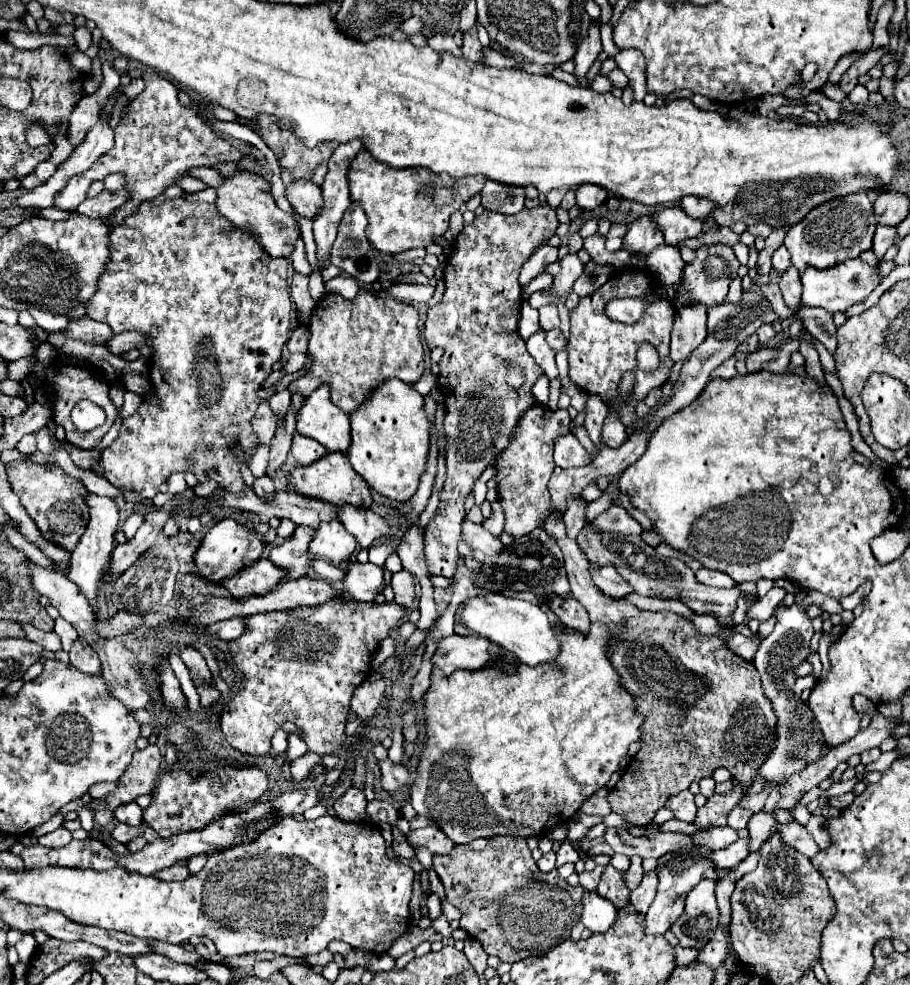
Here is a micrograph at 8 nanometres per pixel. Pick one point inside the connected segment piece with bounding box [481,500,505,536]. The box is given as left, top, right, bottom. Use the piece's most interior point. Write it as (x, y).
(494, 524)

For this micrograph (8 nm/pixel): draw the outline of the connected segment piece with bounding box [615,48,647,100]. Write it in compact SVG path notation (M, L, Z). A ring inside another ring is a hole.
M621 50L615 56L617 66L625 72L625 76L629 78L629 86L633 88L635 100L643 100L647 90L645 90L645 60L643 54L639 50Z

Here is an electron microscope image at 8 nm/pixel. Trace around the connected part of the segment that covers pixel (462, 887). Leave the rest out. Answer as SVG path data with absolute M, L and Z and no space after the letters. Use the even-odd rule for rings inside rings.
M493 836L479 838L463 846L453 846L449 854L433 856L433 870L445 884L447 900L461 910L461 928L483 944L483 950L497 956L501 962L517 962L529 956L541 956L561 944L571 936L571 928L581 920L583 896L587 890L583 886L569 886L559 878L557 870L541 874L533 862L532 852L525 838L513 836Z

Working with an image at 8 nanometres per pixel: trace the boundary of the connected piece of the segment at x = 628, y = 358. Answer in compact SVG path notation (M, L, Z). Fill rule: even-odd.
M625 270L609 278L599 290L579 300L579 306L571 310L571 336L569 336L569 376L571 380L589 394L599 394L607 404L617 404L621 408L621 420L631 428L635 424L635 406L637 400L643 400L651 388L663 386L667 382L673 362L669 360L669 336L674 325L675 308L667 302L655 302L649 306L649 316L643 316L637 324L621 324L605 314L605 306L615 296L641 296L647 292L651 280L647 280L645 270ZM639 342L653 342L661 354L661 364L653 374L645 374L637 368L635 354ZM629 370L635 372L635 386L629 394L629 402L619 402L619 382Z

